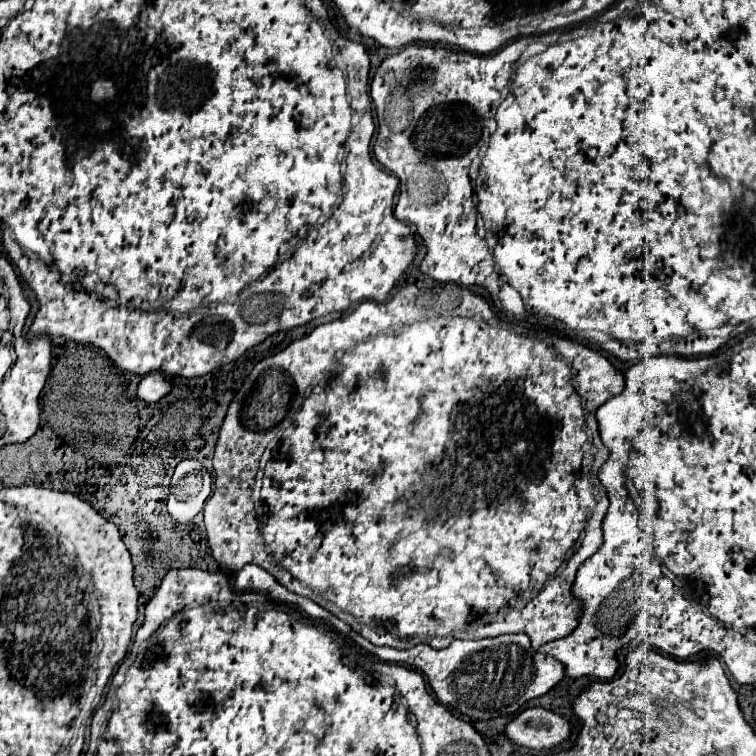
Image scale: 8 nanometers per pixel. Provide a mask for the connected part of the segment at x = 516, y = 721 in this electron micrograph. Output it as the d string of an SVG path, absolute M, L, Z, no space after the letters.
M541 707L525 709L505 725L505 737L511 743L535 751L561 745L569 733L569 721Z

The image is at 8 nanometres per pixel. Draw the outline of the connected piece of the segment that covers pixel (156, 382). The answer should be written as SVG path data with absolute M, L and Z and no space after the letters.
M149 373L137 385L137 397L145 403L157 403L171 391L171 383L161 373Z

